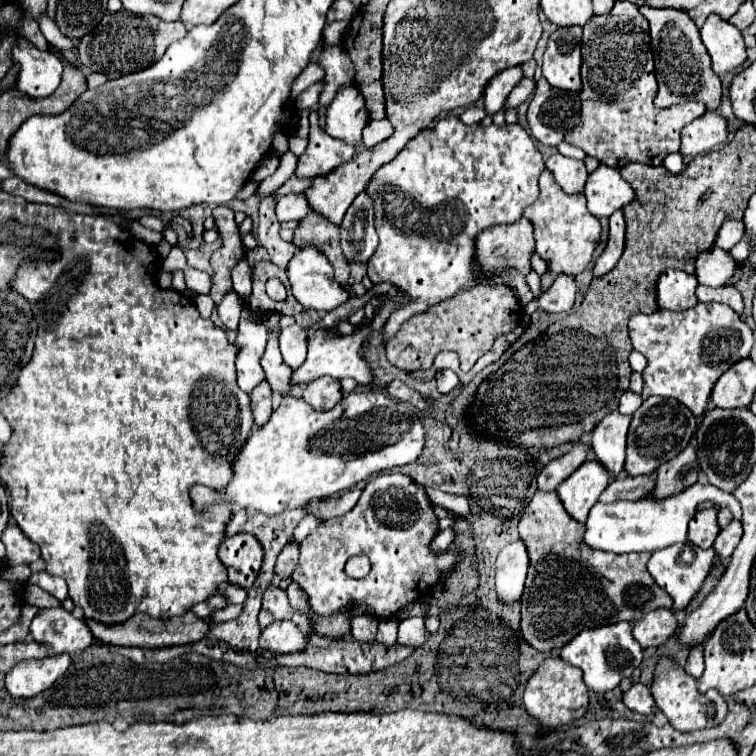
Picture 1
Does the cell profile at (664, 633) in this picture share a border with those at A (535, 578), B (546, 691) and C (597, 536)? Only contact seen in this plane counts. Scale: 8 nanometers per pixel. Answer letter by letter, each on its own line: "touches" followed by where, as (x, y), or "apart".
A: touches (653, 610)
B: apart
C: apart

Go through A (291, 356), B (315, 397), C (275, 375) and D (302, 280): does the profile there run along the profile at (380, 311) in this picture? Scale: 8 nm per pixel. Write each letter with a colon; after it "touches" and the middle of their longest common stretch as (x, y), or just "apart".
A: touches (306, 352)
B: touches (326, 376)
C: touches (290, 377)
D: touches (337, 306)

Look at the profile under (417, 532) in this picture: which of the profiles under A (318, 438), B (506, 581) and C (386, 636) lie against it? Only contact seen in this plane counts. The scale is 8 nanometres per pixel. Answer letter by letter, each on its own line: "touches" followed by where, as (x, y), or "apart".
A: touches (380, 474)
B: apart
C: touches (387, 618)

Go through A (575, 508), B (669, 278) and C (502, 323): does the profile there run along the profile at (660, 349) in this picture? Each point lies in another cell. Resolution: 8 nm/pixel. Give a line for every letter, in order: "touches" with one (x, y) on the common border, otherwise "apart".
A: apart
B: touches (678, 311)
C: apart

